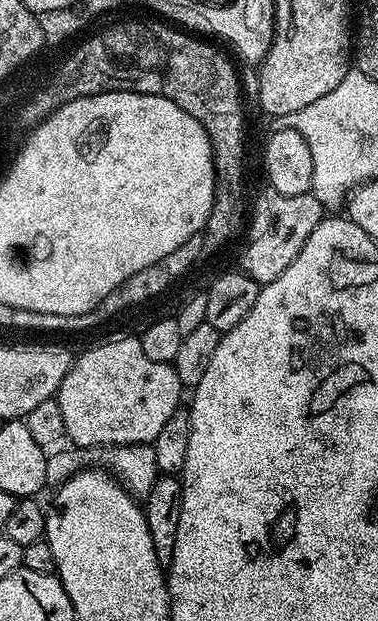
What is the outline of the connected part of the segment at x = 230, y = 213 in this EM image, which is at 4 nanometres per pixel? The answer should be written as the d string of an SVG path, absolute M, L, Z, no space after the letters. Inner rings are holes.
M173 26L173 60L161 60L161 97L175 102L180 109L186 110L208 132L211 142L213 161L216 166L217 185L215 202L211 206L209 221L205 224L204 251L213 252L221 248L241 228L241 219L247 216L245 188L243 186L243 166L245 164L245 112L241 100L241 86L232 62L213 45L185 34Z

